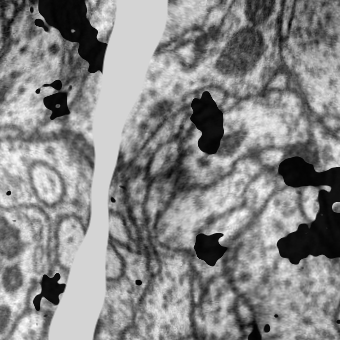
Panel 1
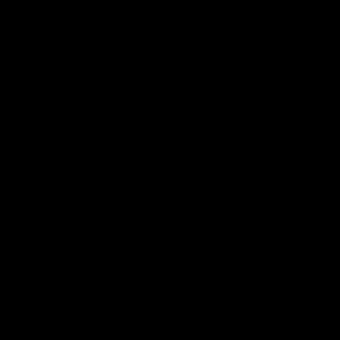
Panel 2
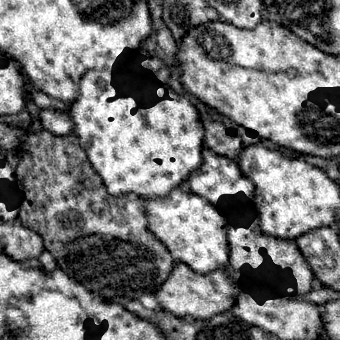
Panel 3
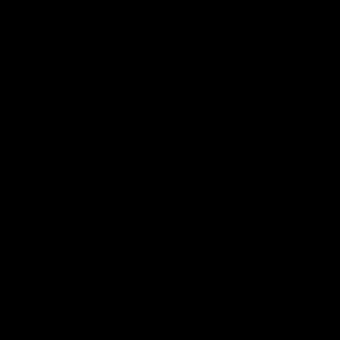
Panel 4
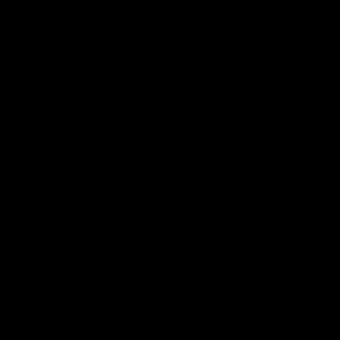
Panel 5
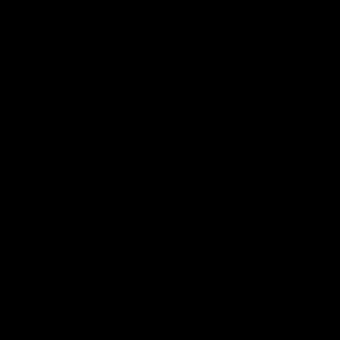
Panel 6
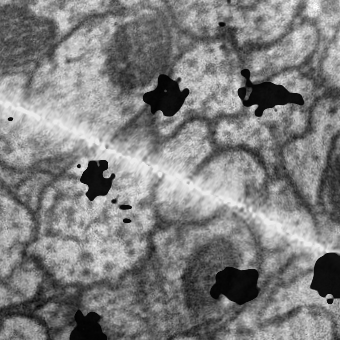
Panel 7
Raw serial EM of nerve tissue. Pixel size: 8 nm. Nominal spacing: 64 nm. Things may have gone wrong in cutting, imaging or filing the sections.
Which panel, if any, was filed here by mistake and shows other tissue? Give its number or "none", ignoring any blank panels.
1

